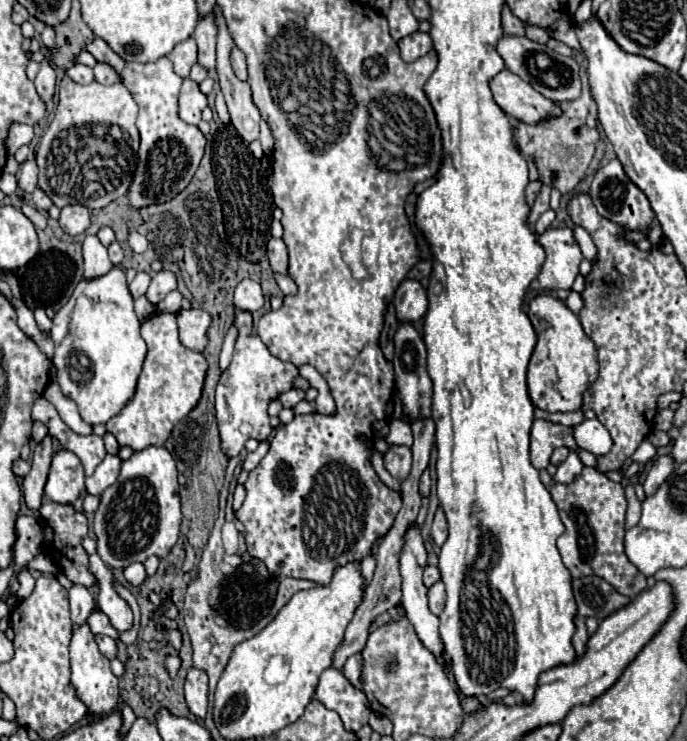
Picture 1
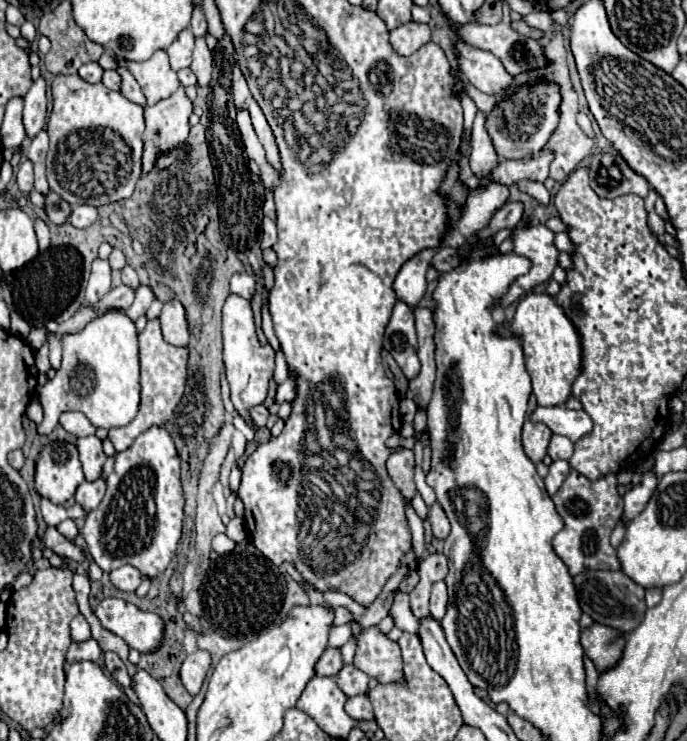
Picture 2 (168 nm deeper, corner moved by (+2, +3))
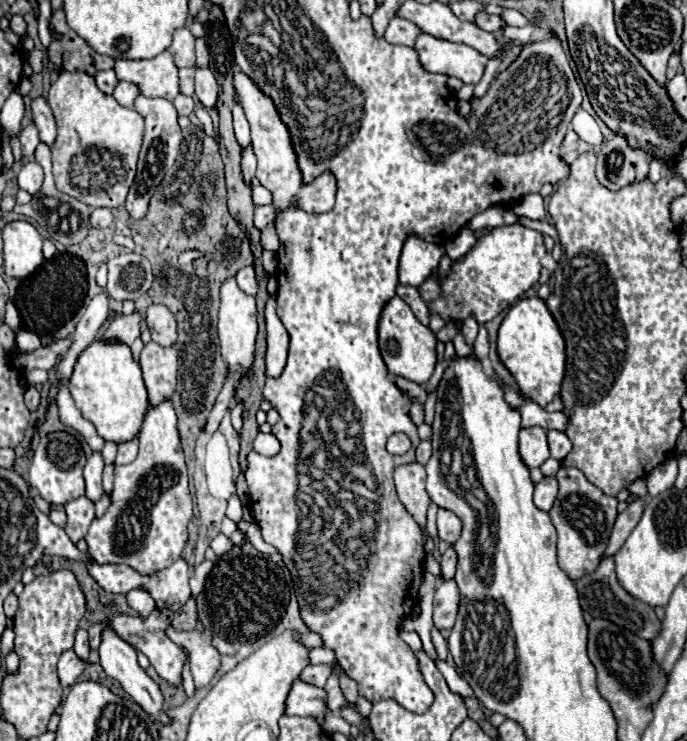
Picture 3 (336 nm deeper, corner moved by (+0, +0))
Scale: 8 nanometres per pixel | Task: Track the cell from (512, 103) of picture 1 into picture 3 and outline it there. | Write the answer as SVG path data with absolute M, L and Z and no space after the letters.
M430 34L418 36L416 52L430 72L442 72L460 78L464 84L478 84L488 58L466 44L454 44Z

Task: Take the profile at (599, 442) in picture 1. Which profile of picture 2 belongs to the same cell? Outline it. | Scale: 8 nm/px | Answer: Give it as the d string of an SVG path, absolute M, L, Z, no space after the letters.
M566 405L536 407L528 419L548 425L552 433L564 435L570 441L578 441L582 435L592 431L592 419L586 415L586 411L572 411Z

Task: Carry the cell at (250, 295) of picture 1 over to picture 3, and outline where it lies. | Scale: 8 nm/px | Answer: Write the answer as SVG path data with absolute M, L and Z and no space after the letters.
M246 266L242 268L238 274L236 274L236 282L240 286L242 292L246 294L256 294L258 292L258 284L256 284L256 278L254 278L254 266Z

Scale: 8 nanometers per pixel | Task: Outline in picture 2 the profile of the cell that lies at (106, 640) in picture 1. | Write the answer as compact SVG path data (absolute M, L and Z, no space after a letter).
M94 639L84 641L84 643L72 641L72 645L68 647L68 653L66 653L66 661L68 663L72 663L72 661L98 661L100 655L102 655L102 651Z

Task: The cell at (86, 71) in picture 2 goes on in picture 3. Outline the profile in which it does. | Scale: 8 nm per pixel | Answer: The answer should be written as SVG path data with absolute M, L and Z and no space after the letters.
M112 70L96 72L96 74L94 74L94 80L96 80L96 86L98 86L102 92L106 92L106 94L112 94L114 86L118 84L118 78L116 78L116 74L114 74Z

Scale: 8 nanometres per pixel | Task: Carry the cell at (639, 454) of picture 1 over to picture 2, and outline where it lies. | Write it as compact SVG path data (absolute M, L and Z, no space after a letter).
M572 469L552 501L558 515L564 519L564 529L554 537L552 547L566 563L570 575L578 575L586 569L620 569L616 549L610 545L610 533L622 515L622 497L616 491L616 475L606 475L592 483Z

